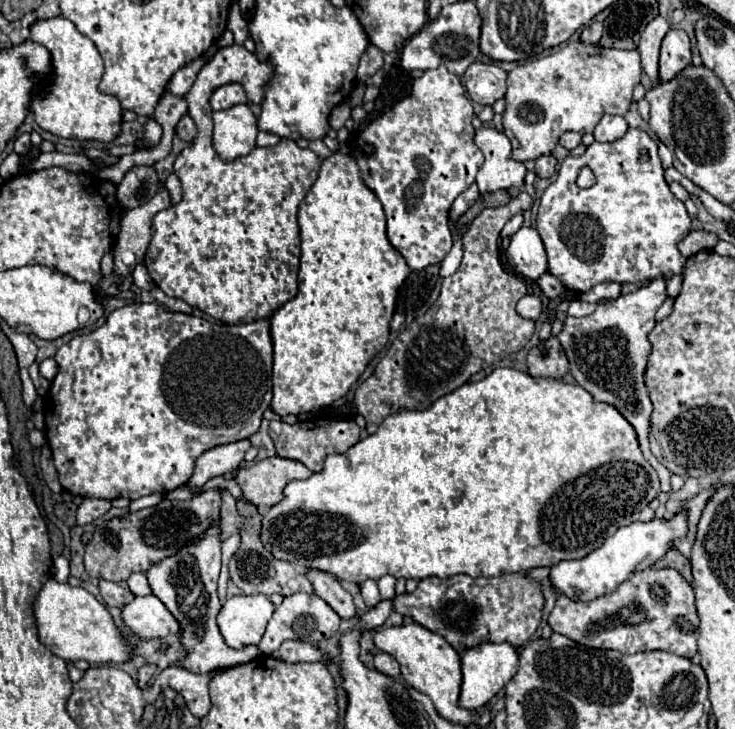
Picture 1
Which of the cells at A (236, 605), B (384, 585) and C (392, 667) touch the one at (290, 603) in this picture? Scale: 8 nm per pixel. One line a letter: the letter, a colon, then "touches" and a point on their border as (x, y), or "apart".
A: touches (266, 627)
B: apart
C: apart

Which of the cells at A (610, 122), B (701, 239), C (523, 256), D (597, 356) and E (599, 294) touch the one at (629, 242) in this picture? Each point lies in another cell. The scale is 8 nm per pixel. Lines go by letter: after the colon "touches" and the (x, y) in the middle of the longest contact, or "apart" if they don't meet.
A: touches (613, 139)
B: touches (678, 246)
C: touches (543, 246)
D: touches (653, 279)
E: touches (600, 283)

